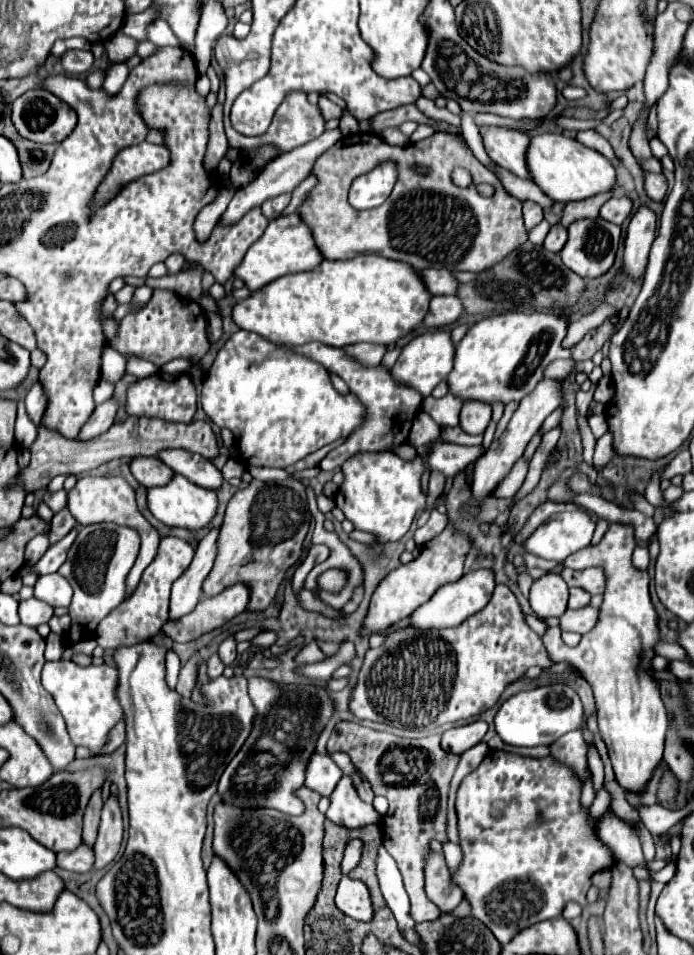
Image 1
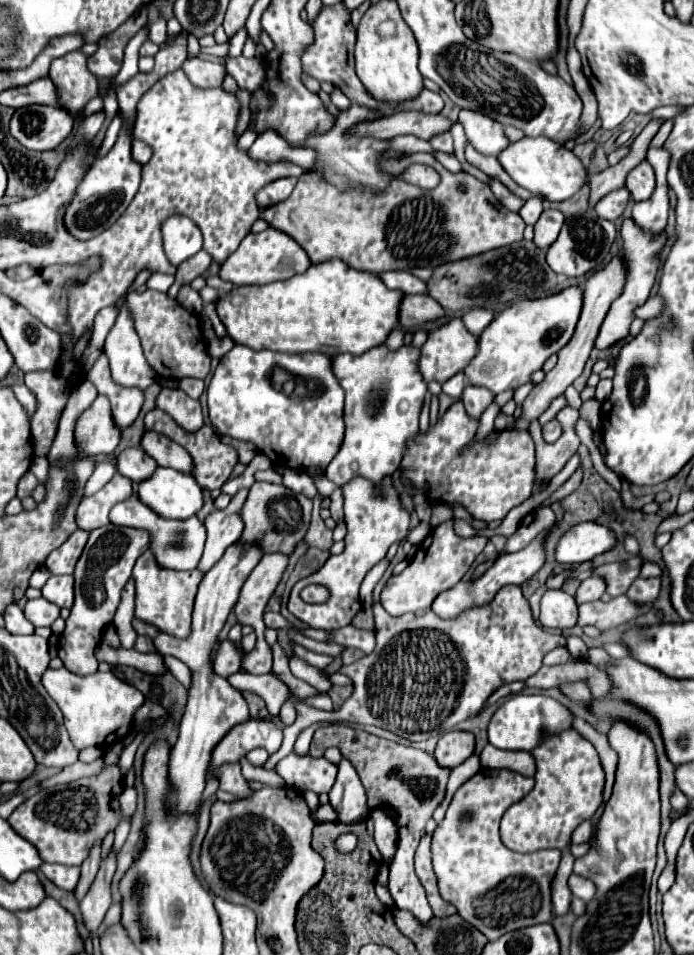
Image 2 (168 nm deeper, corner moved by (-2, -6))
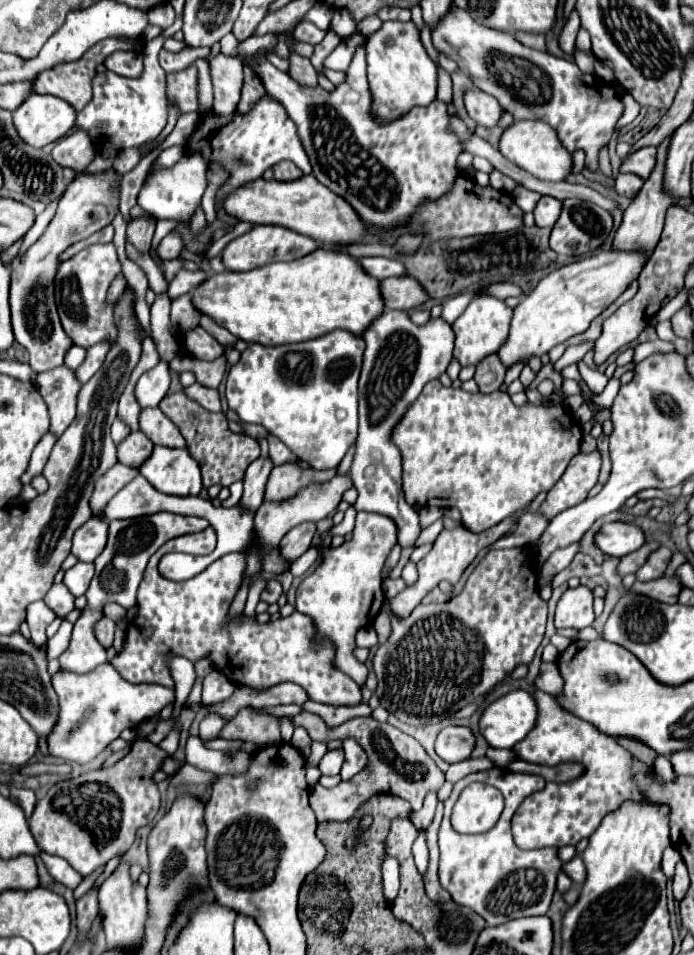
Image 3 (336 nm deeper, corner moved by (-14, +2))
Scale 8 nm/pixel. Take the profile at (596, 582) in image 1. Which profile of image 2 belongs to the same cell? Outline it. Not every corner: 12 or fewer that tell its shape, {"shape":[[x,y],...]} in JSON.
{"shape":[[637,557],[603,563],[593,575],[607,581],[607,593],[619,597],[639,575]]}

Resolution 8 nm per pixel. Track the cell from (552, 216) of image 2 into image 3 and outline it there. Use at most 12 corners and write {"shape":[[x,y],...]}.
{"shape":[[543,197],[533,209],[537,227],[553,227],[561,201]]}

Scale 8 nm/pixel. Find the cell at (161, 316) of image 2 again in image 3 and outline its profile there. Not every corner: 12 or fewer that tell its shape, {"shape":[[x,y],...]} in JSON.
{"shape":[[203,327],[183,337],[191,357],[213,361],[223,353]]}

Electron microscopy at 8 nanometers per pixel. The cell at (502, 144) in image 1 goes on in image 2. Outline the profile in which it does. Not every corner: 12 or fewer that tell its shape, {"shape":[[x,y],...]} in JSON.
{"shape":[[459,111],[469,143],[499,157],[509,139],[495,119]]}

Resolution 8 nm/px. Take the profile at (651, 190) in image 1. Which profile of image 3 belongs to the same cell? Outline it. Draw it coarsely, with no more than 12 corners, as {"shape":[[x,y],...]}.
{"shape":[[655,147],[629,153],[619,173],[647,179],[657,161]]}

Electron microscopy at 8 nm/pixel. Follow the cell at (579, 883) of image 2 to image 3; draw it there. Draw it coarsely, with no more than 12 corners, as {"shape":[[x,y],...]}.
{"shape":[[581,857],[563,863],[561,869],[577,885],[585,879]]}

